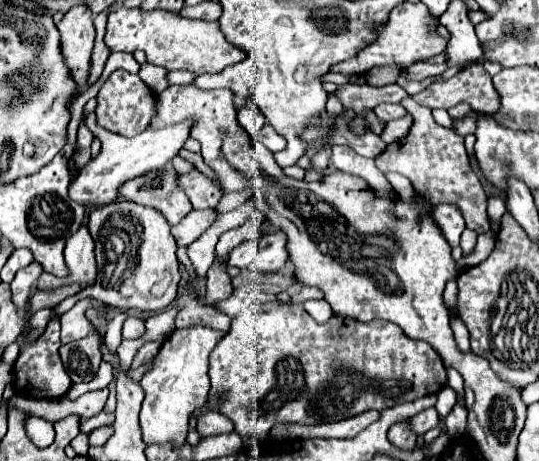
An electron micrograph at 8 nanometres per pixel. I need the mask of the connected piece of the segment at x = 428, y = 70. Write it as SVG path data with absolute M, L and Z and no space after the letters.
M443 52L443 55L445 61L442 64L428 64L425 62L418 62L416 67L408 67L402 70L401 75L409 80L422 81L428 77L442 74L448 69L446 52Z

